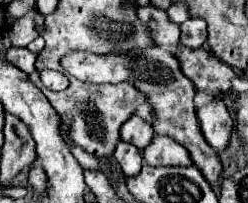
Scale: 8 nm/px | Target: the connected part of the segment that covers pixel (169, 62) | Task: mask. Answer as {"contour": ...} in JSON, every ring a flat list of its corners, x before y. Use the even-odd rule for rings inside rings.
{"contour":[[151,47,145,51,139,51,139,55,133,57,117,57,117,55,109,55,109,57,99,57,93,53,85,53,85,51,77,51,77,53,69,53,67,57,63,57,61,61,63,69,69,75,75,75,79,81,87,81,87,83,119,83,119,81,131,81,141,93,145,93,147,101,153,105,155,109,155,133,163,133,173,137,177,143,181,143,193,163,199,167,199,171,203,171,207,175,207,181,211,181,211,185,219,185,219,173,221,173,221,161,215,153,215,149,211,149,199,129,199,121,197,121,197,113,195,113,195,105,193,105,193,95,195,89,191,89,191,81,187,81,187,77,183,77,183,73,179,73,179,61,175,61,175,57,165,51,163,47]]}

